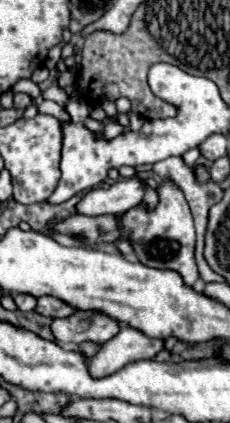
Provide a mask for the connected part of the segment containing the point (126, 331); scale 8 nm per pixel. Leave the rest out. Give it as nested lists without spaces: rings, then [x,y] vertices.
[[[120,326],[120,332],[104,342],[96,356],[88,362],[92,368],[92,376],[110,376],[124,368],[124,364],[132,364],[132,360],[150,360],[164,348],[162,340],[148,338],[136,328]]]

